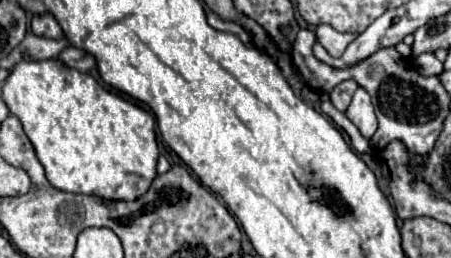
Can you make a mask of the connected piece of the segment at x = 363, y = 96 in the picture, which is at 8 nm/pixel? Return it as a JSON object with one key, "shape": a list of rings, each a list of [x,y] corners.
{"shape":[[[357,89],[353,95],[351,105],[345,111],[347,119],[361,131],[361,135],[365,139],[371,139],[373,133],[377,131],[377,119],[375,119],[375,111],[369,99],[369,93],[365,89]]]}

